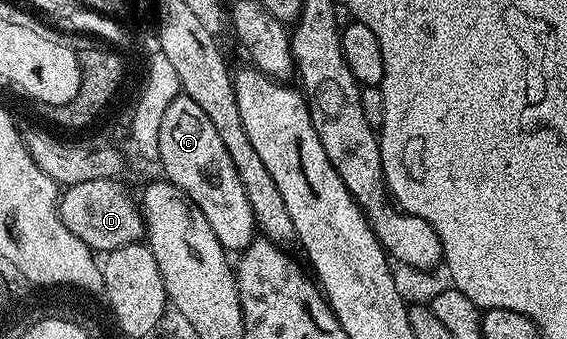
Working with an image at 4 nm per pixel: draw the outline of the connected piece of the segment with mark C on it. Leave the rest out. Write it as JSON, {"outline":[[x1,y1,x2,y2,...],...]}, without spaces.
{"outline":[[179,94,168,105,160,123,157,159,160,159,167,182,178,187,195,207,204,213,217,240,229,252,241,253,256,237,252,205,248,205,240,173,228,157,228,149,213,128,204,109,186,95]]}

